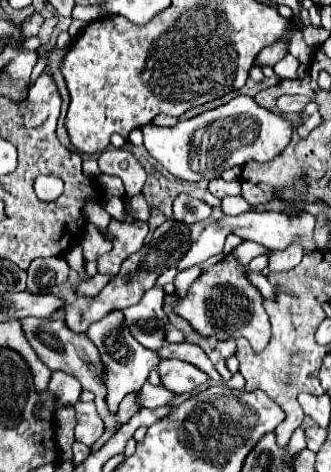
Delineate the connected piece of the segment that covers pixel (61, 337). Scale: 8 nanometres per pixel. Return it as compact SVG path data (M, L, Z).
M63 313L57 315L57 319L37 319L37 317L25 317L21 321L23 333L27 337L27 341L31 343L31 347L35 349L35 353L39 355L39 359L51 369L51 371L63 371L69 373L73 377L79 379L81 387L87 391L93 391L97 397L97 411L105 423L105 429L113 429L115 423L127 423L131 419L131 415L135 411L139 411L137 403L135 403L135 393L127 395L127 399L123 399L123 403L119 405L117 415L111 415L107 411L107 405L103 403L103 371L101 371L101 363L99 363L99 355L93 347L93 343L89 343L87 335L75 335L71 329L67 329L67 325L63 323Z

